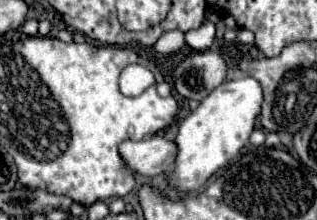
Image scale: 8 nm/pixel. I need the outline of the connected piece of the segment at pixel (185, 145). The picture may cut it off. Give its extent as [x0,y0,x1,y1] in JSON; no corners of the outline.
[171,75,261,191]

